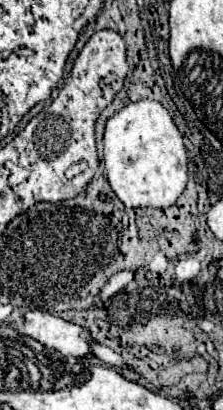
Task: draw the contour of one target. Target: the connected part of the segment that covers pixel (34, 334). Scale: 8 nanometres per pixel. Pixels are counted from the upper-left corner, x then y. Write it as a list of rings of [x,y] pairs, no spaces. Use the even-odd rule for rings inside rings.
[[[29,310],[23,316],[23,334],[39,340],[65,356],[87,356],[89,342],[93,340],[87,330],[71,324],[51,312]]]

